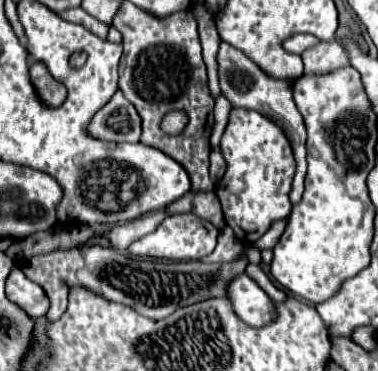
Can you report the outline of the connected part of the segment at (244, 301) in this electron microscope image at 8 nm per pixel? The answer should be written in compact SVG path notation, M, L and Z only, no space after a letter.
M246 274L236 276L230 282L228 300L232 302L234 312L250 326L266 326L274 322L274 302Z

